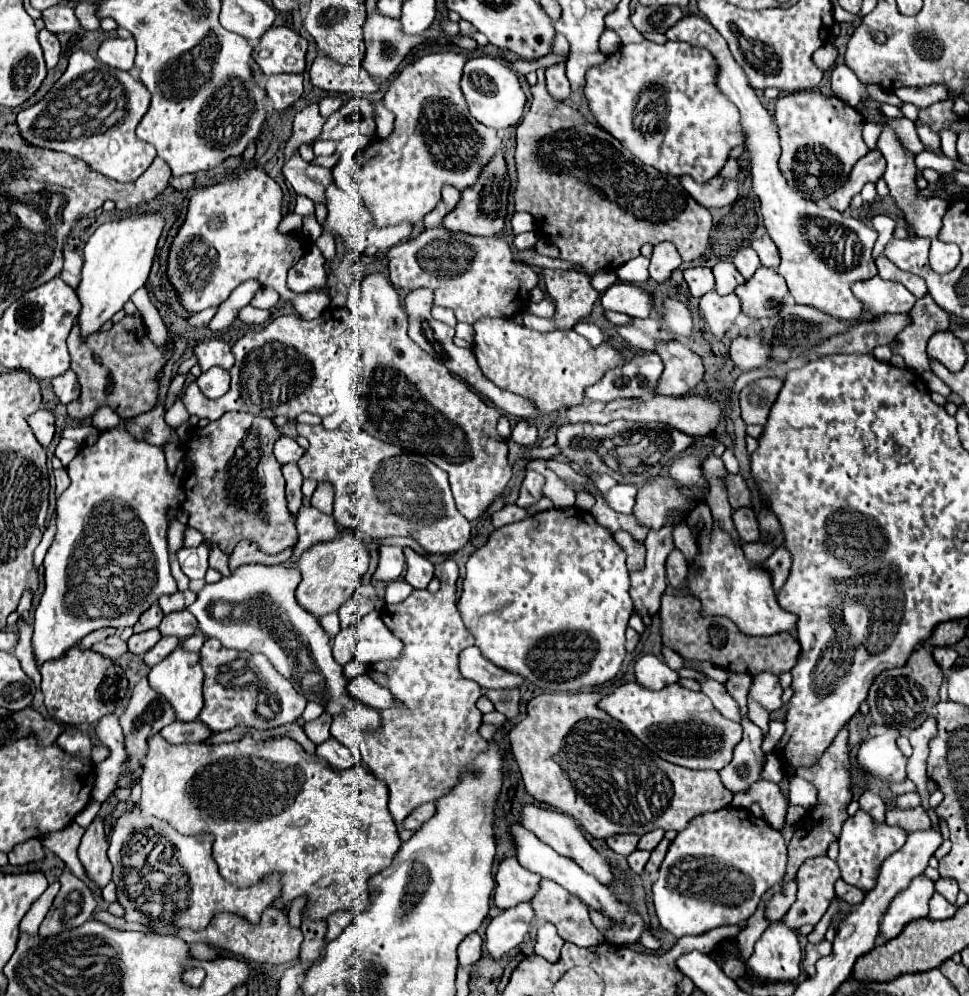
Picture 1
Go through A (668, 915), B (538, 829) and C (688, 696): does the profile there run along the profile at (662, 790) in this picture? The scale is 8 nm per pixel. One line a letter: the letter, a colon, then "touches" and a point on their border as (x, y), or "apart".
A: touches (700, 815)
B: touches (564, 813)
C: touches (646, 745)

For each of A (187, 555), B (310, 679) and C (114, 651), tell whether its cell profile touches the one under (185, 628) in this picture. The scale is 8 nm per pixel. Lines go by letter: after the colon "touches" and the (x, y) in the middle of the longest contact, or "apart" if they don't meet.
A: apart
B: touches (195, 618)
C: apart

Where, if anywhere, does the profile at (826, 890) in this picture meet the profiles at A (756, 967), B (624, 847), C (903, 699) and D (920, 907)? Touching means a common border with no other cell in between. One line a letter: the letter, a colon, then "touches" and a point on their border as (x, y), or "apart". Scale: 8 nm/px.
A: touches (787, 925)
B: apart
C: apart
D: apart

